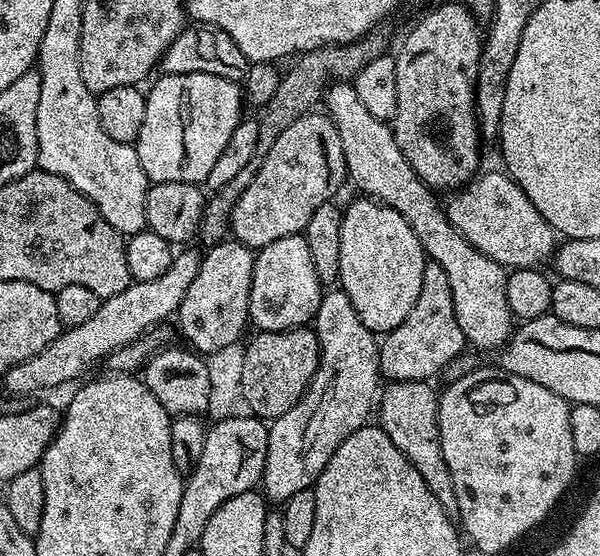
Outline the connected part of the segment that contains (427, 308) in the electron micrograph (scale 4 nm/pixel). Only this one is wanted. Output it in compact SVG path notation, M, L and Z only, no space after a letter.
M429 261L422 272L422 292L418 292L418 300L414 300L414 308L410 308L410 316L398 324L389 334L383 335L380 342L380 372L388 382L423 382L432 380L436 373L447 371L455 358L465 353L466 343L462 328L458 328L458 316L454 316L454 300L450 296L450 280L446 280L446 272L434 261Z

